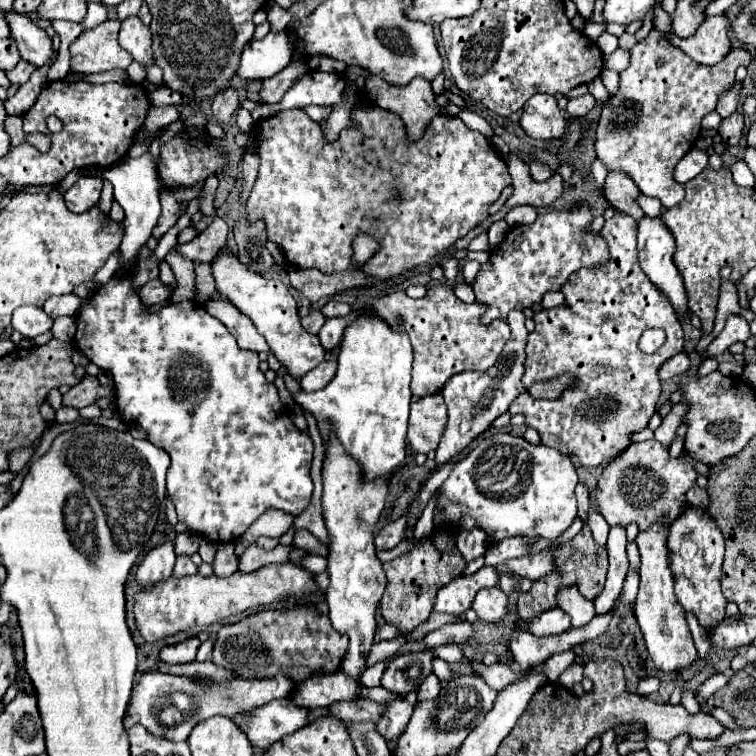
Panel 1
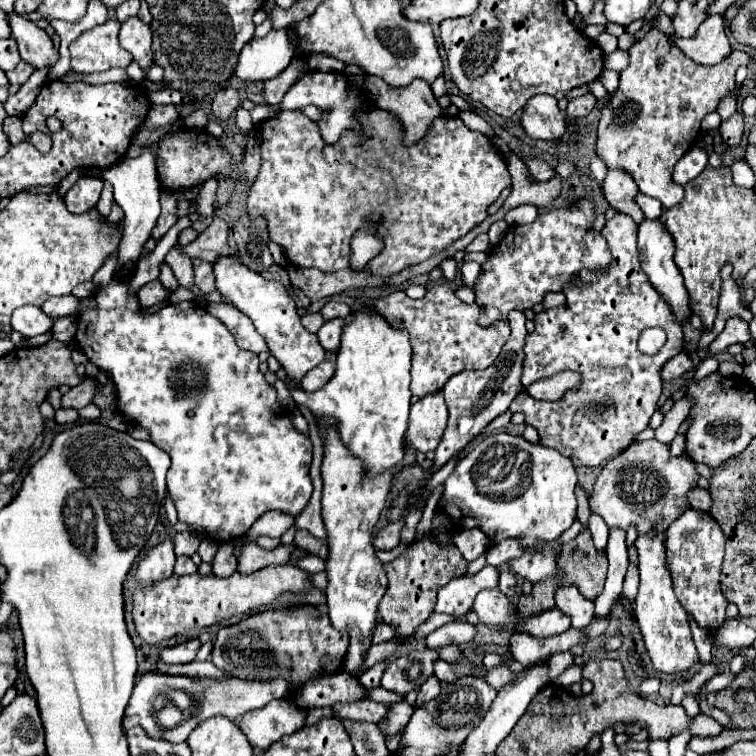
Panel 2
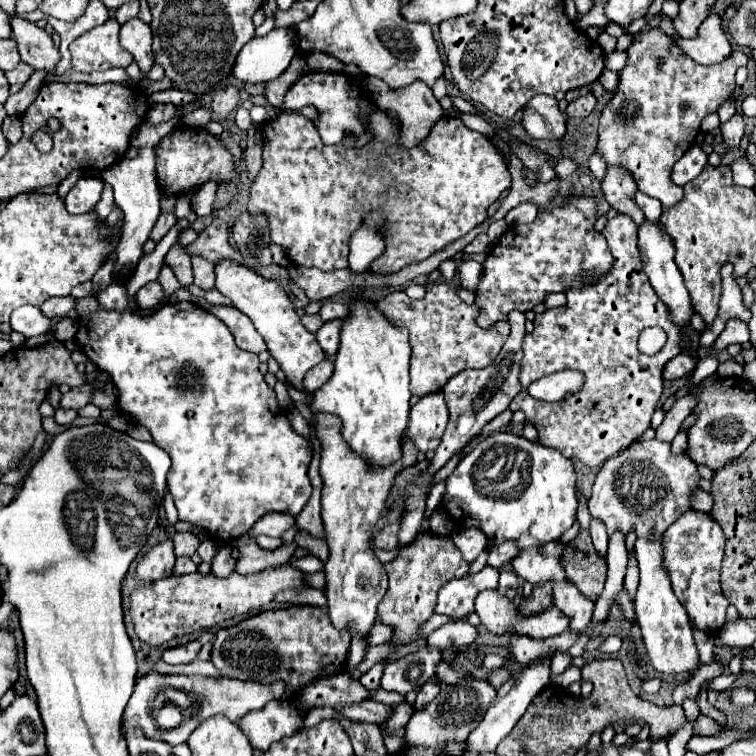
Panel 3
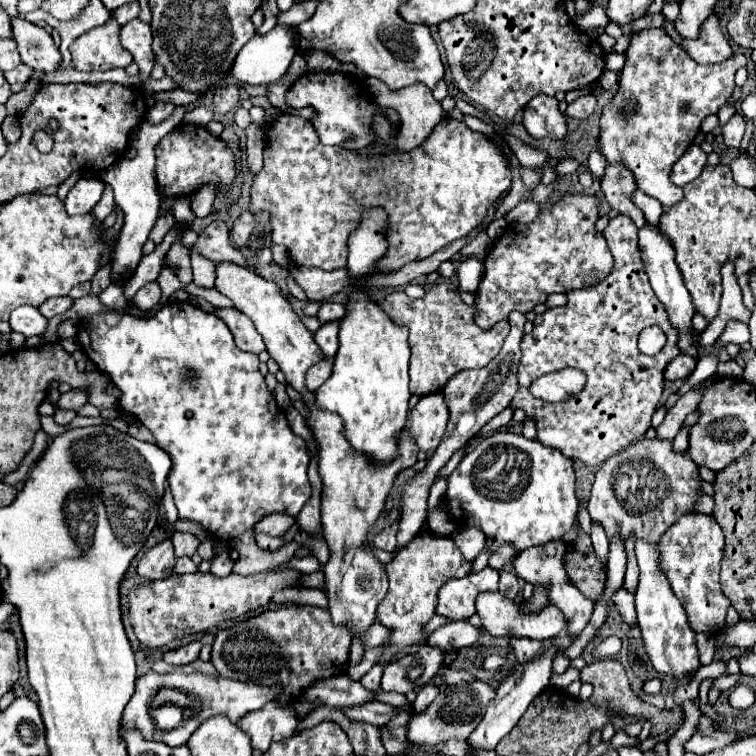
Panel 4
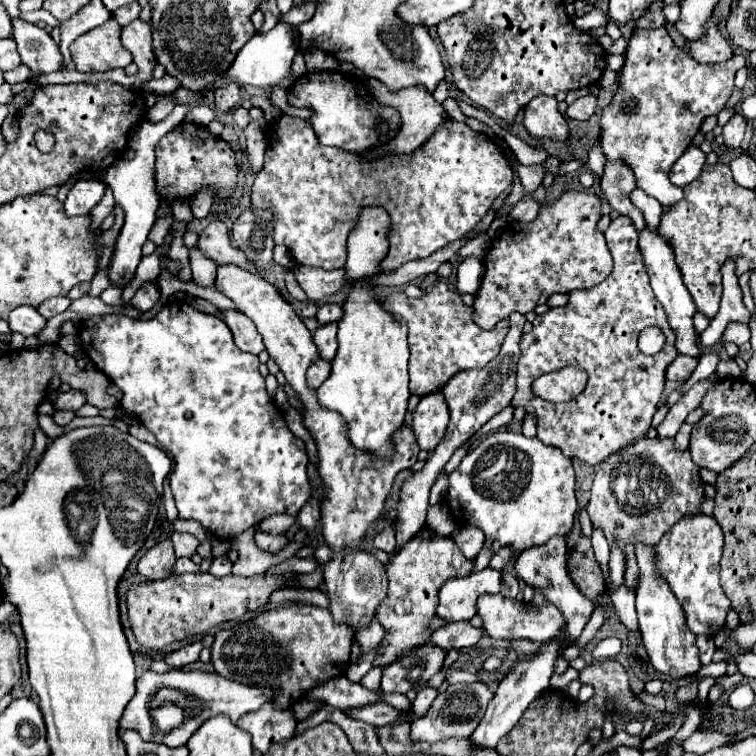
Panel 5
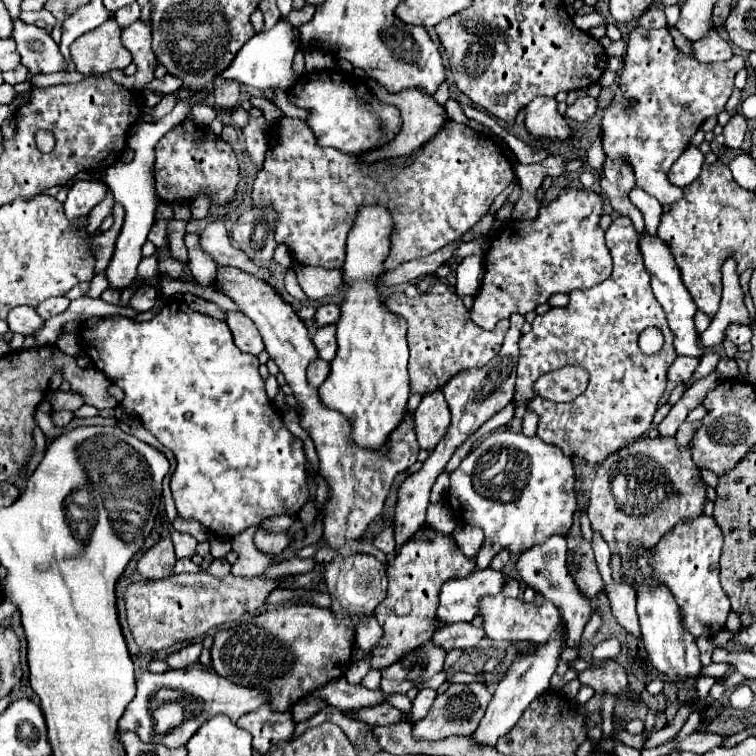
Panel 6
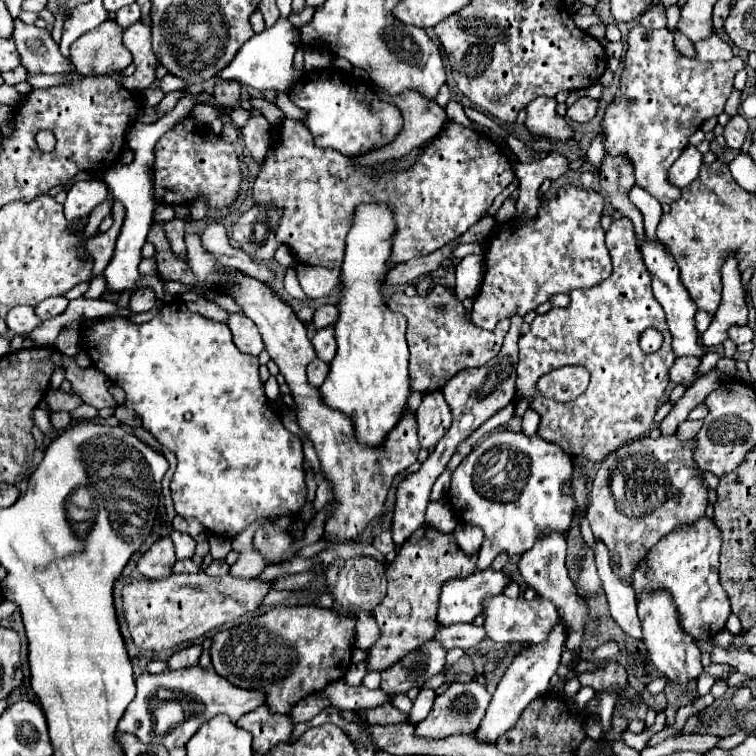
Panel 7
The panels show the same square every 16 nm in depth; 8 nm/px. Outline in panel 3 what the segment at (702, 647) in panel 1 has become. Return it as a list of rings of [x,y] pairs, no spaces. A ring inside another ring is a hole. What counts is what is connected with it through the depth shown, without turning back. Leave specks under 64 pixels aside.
[[[691,627],[694,634],[695,644],[699,653],[699,660],[702,664],[710,664],[713,661],[713,649],[715,639],[704,631]]]

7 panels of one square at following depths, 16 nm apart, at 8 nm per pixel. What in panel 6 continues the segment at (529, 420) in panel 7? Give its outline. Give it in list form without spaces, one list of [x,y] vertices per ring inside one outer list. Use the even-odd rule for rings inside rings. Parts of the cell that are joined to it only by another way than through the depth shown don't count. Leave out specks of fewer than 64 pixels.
[[[526,412],[524,414],[524,424],[522,424],[522,432],[526,436],[534,436],[536,434],[536,428],[538,428],[538,414],[536,412]]]

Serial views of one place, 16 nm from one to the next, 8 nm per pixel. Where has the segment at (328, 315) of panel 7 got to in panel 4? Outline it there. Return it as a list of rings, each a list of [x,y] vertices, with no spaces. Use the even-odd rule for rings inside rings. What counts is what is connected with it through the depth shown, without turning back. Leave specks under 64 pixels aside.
[[[324,302],[318,310],[318,320],[322,324],[326,322],[334,322],[334,320],[342,320],[344,318],[344,304],[334,304],[334,302]]]

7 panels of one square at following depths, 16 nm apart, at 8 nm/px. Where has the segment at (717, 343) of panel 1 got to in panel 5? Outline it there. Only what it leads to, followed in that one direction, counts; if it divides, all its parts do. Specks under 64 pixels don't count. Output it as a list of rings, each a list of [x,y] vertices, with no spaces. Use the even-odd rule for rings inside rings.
[[[730,324],[726,328],[724,340],[722,342],[734,342],[734,344],[744,344],[750,340],[750,328],[746,324]]]

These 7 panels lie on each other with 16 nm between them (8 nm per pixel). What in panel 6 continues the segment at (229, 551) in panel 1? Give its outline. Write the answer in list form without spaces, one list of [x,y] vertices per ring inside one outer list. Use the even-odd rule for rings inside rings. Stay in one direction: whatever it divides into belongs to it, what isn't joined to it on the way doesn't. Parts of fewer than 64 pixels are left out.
[[[224,558],[212,560],[212,564],[208,566],[206,572],[212,574],[212,576],[226,576],[226,574],[230,574],[230,564],[228,564]]]

